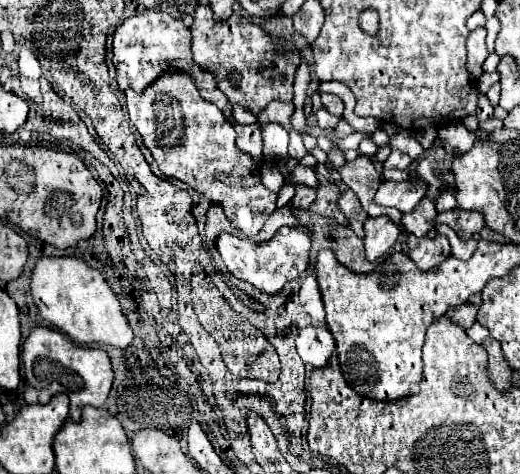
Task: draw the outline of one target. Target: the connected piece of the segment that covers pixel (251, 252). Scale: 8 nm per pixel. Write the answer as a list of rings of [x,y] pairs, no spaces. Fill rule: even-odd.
[[[282,226],[272,240],[262,244],[234,238],[234,234],[220,234],[216,238],[216,248],[228,272],[266,294],[276,294],[278,286],[284,286],[286,282],[298,278],[308,268],[310,244],[312,244],[312,234],[306,226]]]

